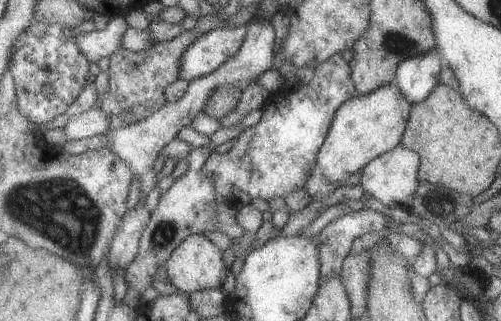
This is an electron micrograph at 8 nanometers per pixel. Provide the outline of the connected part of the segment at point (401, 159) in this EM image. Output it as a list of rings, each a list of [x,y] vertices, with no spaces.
[[[401,144],[390,149],[390,151],[377,155],[363,165],[360,172],[359,183],[365,196],[372,196],[386,205],[386,207],[399,207],[402,210],[411,211],[411,203],[418,187],[419,155],[415,151],[405,148]]]

